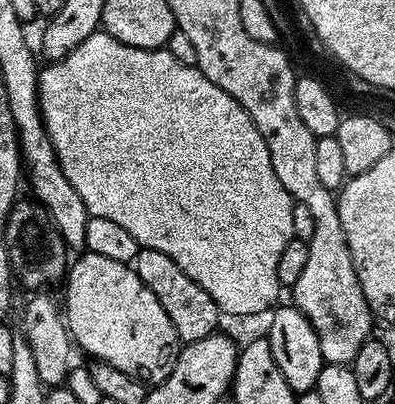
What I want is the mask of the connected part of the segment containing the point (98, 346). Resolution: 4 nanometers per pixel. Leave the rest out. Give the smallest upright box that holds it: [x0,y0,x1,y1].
[63,252,179,384]

